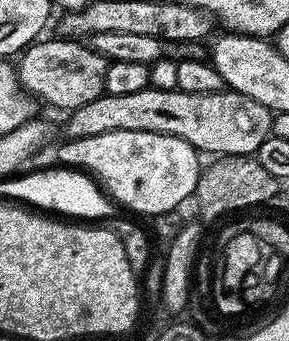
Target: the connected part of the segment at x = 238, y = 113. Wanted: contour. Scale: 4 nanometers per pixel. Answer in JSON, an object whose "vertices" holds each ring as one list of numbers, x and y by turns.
{"vertices":[[153,87,136,90,136,94,116,94,97,96,92,102,73,109,66,120,66,133,69,139,92,138,92,134,108,134,112,130,144,130,172,134,176,138,184,138,199,153,211,152,211,157,220,156,254,156,260,142,272,135,272,113,268,106,256,102,256,98,248,98,239,92,223,90,212,94,188,94,177,88,160,90]]}

